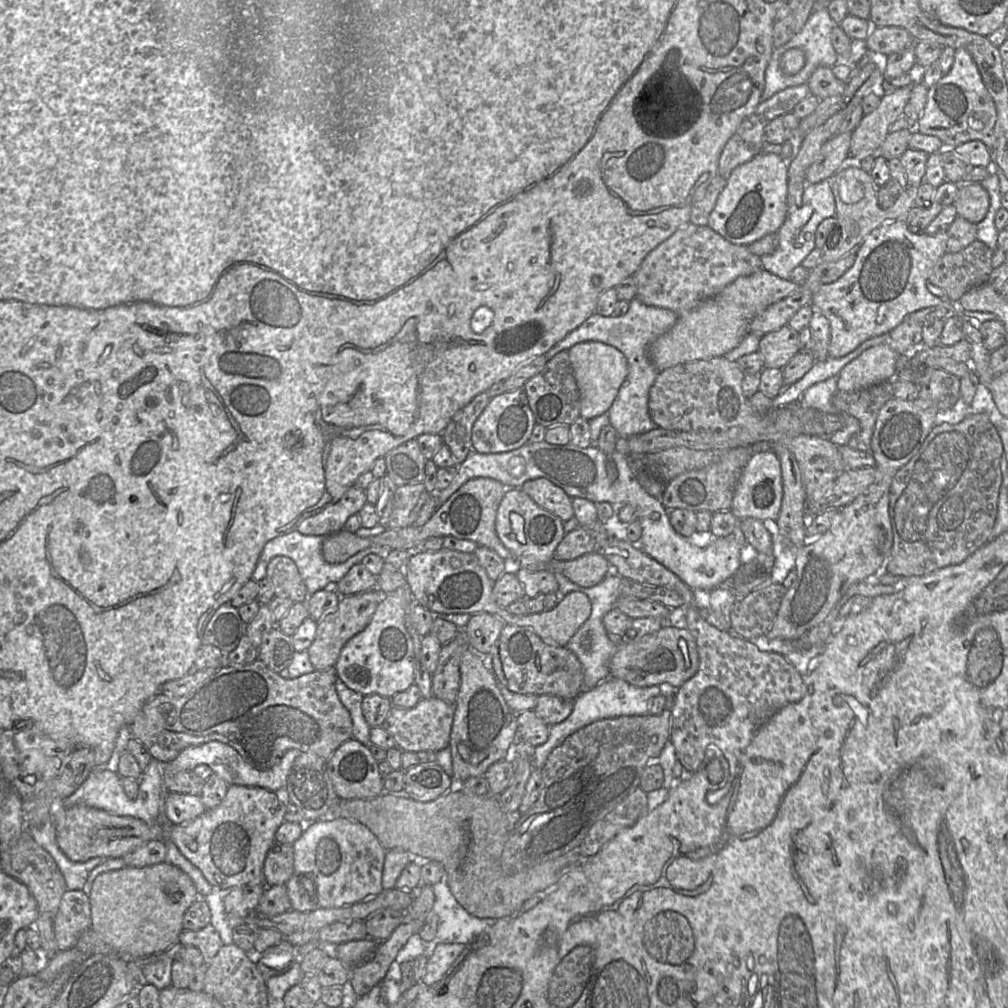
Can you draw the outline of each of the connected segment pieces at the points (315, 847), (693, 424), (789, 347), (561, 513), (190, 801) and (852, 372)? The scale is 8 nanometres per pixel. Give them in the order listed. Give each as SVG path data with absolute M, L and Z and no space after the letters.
M325 818L304 826L301 836L292 844L294 874L313 879L319 908L339 908L353 905L380 894L387 850L378 838L363 824L345 818Z
M714 357L678 364L658 372L649 390L649 415L658 428L684 432L726 431L733 427L752 425L762 418L744 397L742 381L744 374L737 361L729 361L724 357Z
M788 325L769 332L760 338L758 351L765 367L783 369L799 352L798 332Z
M535 478L521 486L536 504L559 517L563 522L574 517L571 498L546 478Z
M168 793L164 802L164 818L167 823L185 824L206 812L200 795Z
M885 343L866 349L842 368L837 378L837 390L852 392L891 381L896 376L898 356Z

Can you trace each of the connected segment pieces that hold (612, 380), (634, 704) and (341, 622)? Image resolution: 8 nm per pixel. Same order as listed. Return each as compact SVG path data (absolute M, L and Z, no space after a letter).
M581 342L568 350L569 361L580 391L580 417L591 420L607 413L628 375L628 362L615 347L599 342Z
M608 678L597 686L582 692L574 699L571 714L565 720L551 725L547 741L533 748L533 769L542 769L555 747L560 745L568 736L592 722L620 716L649 714L651 700L664 689L661 689L660 686L637 687L622 679Z
M376 588L341 597L337 608L326 614L317 623L315 639L307 650L314 670L326 670L334 667L346 642L369 624L382 597L383 594Z

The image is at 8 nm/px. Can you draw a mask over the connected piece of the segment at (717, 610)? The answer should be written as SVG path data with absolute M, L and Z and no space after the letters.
M724 587L692 590L695 606L706 622L721 631L730 631L730 614L739 597L729 588Z

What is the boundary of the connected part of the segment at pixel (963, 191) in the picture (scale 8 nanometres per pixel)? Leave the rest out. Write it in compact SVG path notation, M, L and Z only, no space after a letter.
M979 182L966 183L960 185L953 205L958 216L976 224L985 218L990 206L990 197Z

